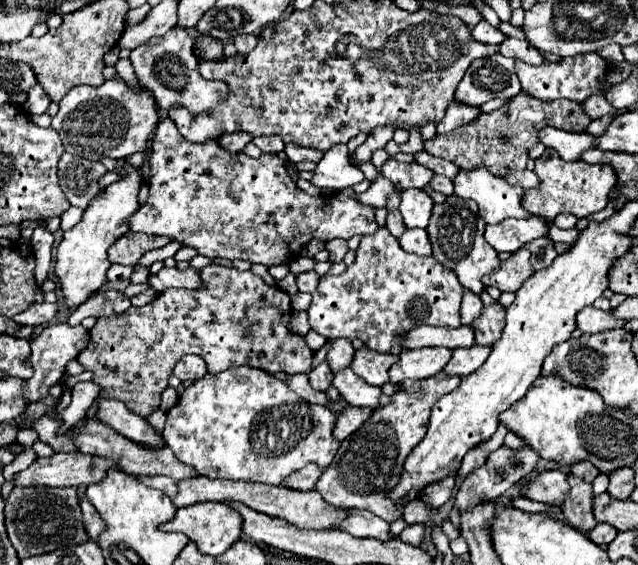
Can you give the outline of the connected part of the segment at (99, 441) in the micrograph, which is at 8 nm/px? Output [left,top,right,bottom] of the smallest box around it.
[73,420,197,482]

